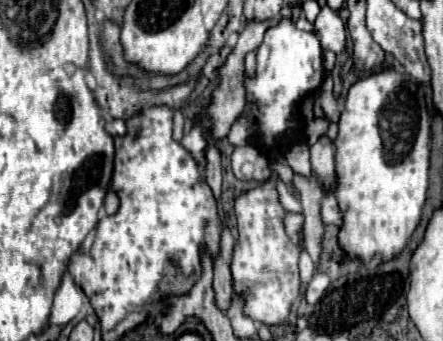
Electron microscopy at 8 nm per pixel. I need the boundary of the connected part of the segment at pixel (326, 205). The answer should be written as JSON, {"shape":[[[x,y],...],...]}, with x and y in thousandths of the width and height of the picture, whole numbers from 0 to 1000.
{"shape":[[[752,569],[729,575],[725,587],[725,639],[734,657],[752,657],[752,663],[770,663],[770,628],[765,628],[765,604],[756,592]]]}

